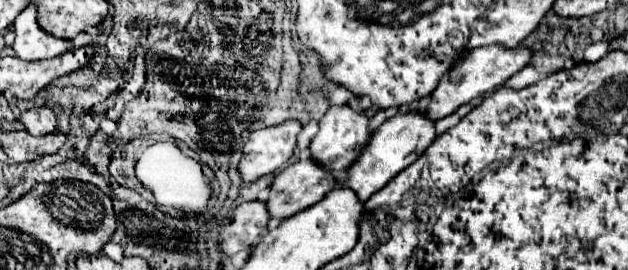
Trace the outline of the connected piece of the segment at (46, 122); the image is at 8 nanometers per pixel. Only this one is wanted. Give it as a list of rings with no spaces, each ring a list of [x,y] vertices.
[[[33,108],[21,114],[19,118],[27,132],[35,134],[35,136],[43,136],[43,134],[51,134],[57,128],[57,114],[51,108]]]

